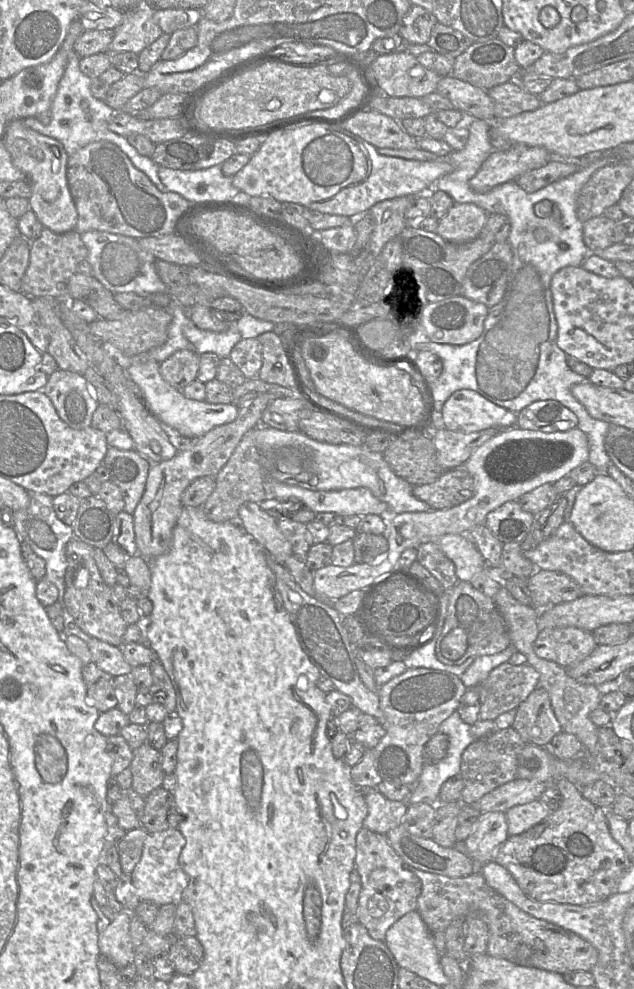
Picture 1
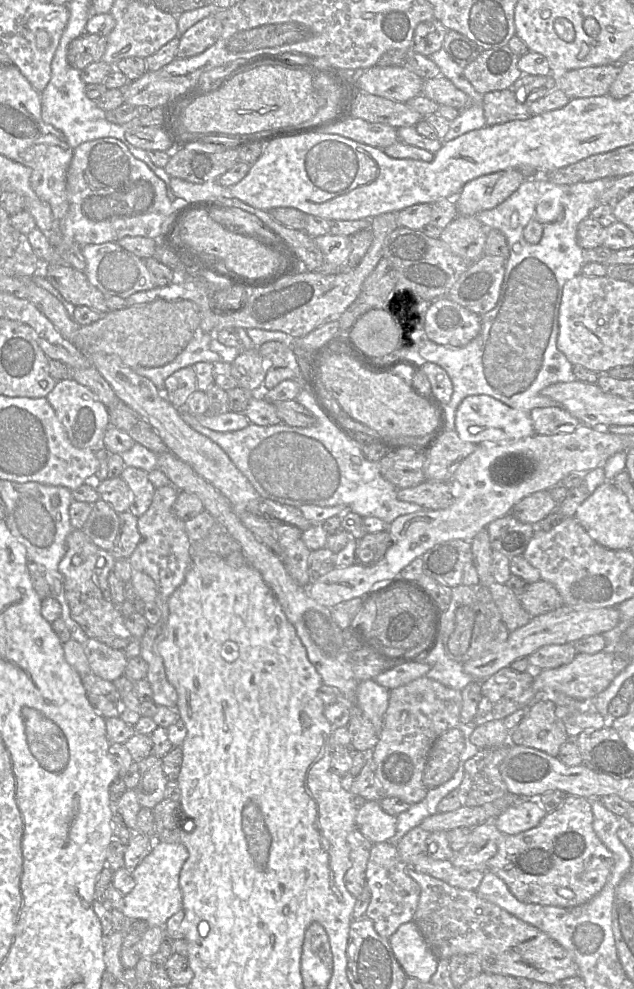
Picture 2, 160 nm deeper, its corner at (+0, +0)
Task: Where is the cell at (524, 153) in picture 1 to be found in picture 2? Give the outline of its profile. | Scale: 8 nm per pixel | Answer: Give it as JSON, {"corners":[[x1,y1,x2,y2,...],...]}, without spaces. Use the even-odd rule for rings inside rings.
{"corners":[[519,169,483,175,467,182,454,197,458,215,475,216,490,210,509,198,527,178]]}

